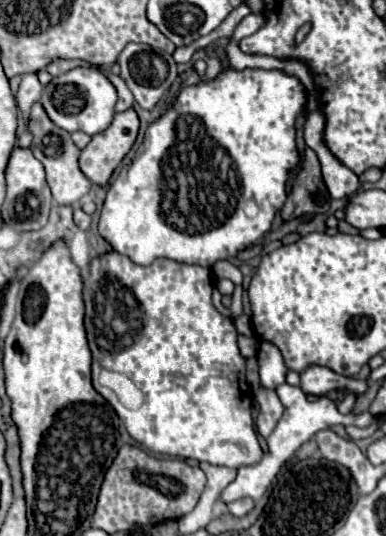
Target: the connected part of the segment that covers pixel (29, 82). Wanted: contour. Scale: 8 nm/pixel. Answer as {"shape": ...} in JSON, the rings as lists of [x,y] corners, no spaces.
{"shape":[[[28,73],[22,77],[22,83],[20,83],[17,91],[16,100],[17,105],[22,112],[23,120],[25,125],[28,125],[30,120],[30,109],[34,103],[38,102],[43,87],[36,77],[36,73]]]}

